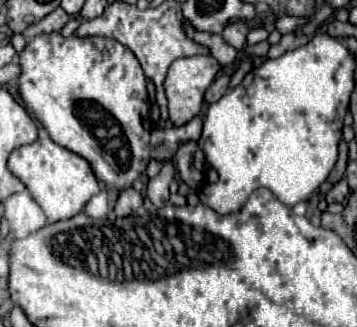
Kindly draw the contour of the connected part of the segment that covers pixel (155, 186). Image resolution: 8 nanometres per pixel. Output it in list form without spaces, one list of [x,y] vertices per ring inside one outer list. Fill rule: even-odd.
[[[171,161],[164,162],[162,170],[158,172],[158,176],[150,178],[146,196],[152,200],[152,204],[156,208],[166,206],[166,202],[168,202],[168,186],[170,186],[172,178],[174,178],[174,164]]]

